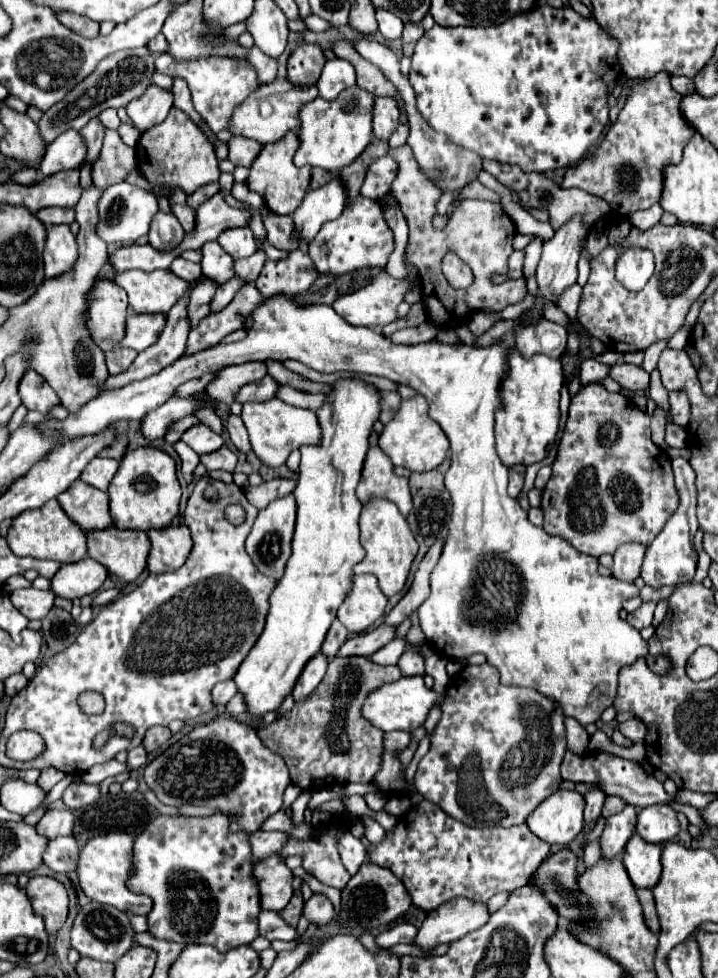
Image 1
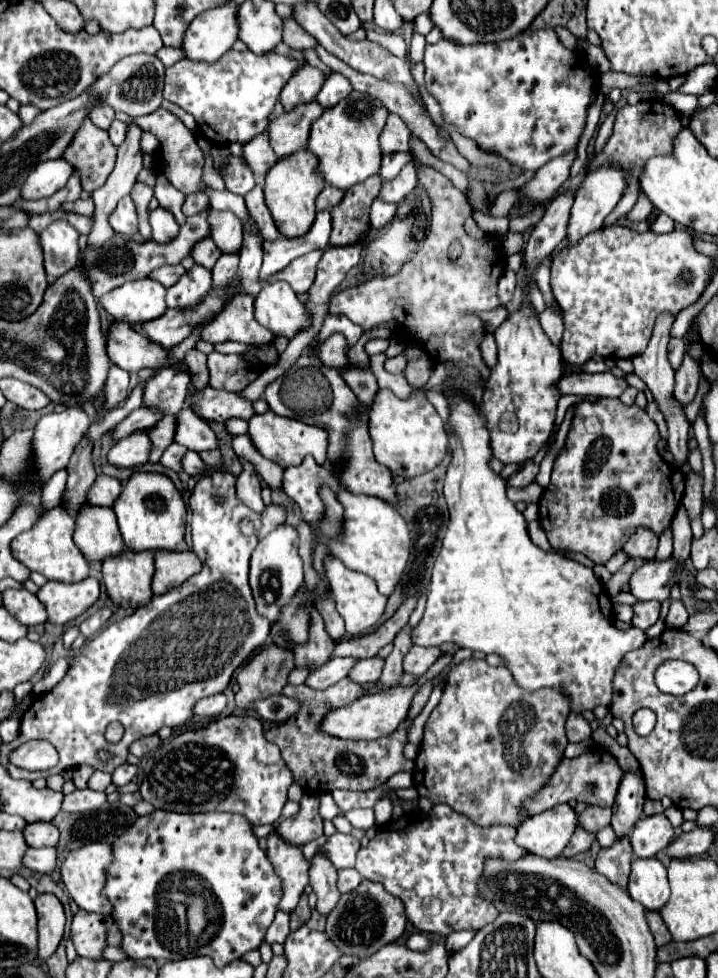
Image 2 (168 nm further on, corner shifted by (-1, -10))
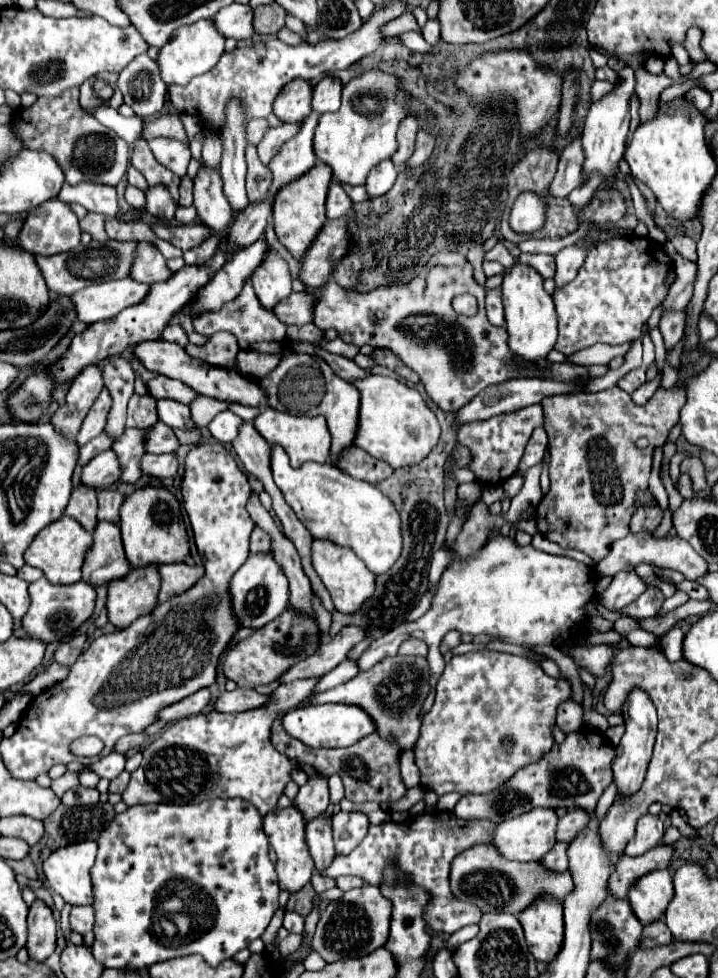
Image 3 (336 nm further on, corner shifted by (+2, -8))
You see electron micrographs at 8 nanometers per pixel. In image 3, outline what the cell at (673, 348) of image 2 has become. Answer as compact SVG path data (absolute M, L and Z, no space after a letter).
M669 311L661 315L659 329L665 339L665 349L673 349L685 333L685 311Z

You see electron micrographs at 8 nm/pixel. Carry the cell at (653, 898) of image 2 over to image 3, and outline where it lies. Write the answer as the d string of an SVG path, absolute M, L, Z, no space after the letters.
M661 869L655 873L647 873L647 877L639 877L629 891L629 903L633 913L641 923L657 921L669 901L673 899L673 879L669 869Z

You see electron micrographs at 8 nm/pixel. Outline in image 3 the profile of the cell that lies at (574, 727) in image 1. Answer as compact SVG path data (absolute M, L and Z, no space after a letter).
M573 699L563 701L557 707L557 727L563 733L571 733L583 727L583 707L579 703L575 703Z

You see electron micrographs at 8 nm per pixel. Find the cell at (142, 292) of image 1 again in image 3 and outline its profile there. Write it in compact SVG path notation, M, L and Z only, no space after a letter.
M133 279L107 281L101 285L89 285L71 295L73 309L77 309L77 321L87 325L103 319L111 319L125 307L137 305L149 293L149 285L141 285Z

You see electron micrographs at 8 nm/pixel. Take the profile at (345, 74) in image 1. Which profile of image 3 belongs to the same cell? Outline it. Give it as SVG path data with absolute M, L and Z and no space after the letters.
M323 77L321 81L317 81L313 85L313 99L311 99L311 107L317 113L329 113L329 111L337 111L341 105L341 89L343 83L337 77Z

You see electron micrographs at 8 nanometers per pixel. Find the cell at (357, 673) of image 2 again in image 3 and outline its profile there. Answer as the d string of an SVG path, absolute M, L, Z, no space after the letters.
M345 659L345 661L341 661L341 665L337 665L333 671L325 673L323 677L319 677L317 685L313 687L313 693L321 693L321 691L325 691L325 689L331 689L331 687L335 687L335 685L341 685L341 683L353 679L357 673L359 673L359 669L357 669L355 661Z

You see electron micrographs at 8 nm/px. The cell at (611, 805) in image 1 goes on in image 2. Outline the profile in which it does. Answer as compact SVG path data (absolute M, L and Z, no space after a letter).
M586 807L580 815L578 815L578 823L582 827L586 827L588 831L596 833L600 831L602 827L610 825L610 819L612 819L612 809L606 809L606 807Z

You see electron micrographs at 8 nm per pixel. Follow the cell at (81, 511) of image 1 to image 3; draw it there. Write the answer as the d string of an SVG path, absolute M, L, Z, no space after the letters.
M101 521L93 531L93 539L93 547L83 565L83 579L89 585L99 587L125 577L131 571L131 565L121 545L119 525Z

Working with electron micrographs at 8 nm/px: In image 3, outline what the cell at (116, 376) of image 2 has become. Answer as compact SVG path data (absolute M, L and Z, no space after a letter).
M103 389L101 395L97 397L97 401L93 403L93 407L89 409L87 417L83 419L81 431L77 433L77 445L79 447L85 445L87 441L91 441L93 437L97 437L97 435L103 433L103 427L105 427L109 409L111 409L111 397L109 397L109 391Z

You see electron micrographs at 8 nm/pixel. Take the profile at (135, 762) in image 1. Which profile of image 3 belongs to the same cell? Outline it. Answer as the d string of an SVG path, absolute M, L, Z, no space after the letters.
M109 753L105 757L101 757L97 763L89 765L89 769L93 773L97 773L99 777L107 777L107 779L115 779L123 769L125 769L125 755L119 753Z

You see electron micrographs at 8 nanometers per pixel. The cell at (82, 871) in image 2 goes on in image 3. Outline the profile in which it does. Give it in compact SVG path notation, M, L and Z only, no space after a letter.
M83 841L65 845L65 849L53 851L43 861L43 873L53 893L61 895L69 905L91 905L91 875L89 869L95 863L97 843Z

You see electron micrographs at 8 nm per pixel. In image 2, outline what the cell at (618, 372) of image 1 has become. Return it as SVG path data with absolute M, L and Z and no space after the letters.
M610 371L606 373L580 373L580 375L564 375L558 383L558 389L562 395L600 395L600 397L620 397L626 389L628 383L626 379L620 379L612 375Z

